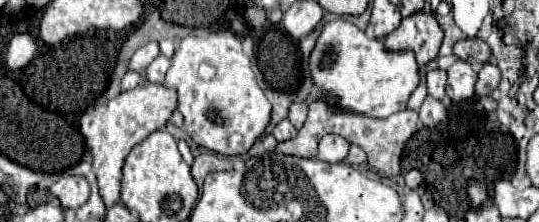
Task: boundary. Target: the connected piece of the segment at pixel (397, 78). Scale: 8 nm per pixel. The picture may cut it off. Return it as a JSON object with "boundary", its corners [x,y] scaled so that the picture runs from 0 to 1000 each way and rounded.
{"boundary":[[[644,90],[603,108],[577,243],[577,333],[588,423],[614,414],[629,477],[692,532],[718,532],[751,495],[763,414],[777,378],[777,288],[766,234],[722,234],[703,171],[681,171],[673,135]]]}

